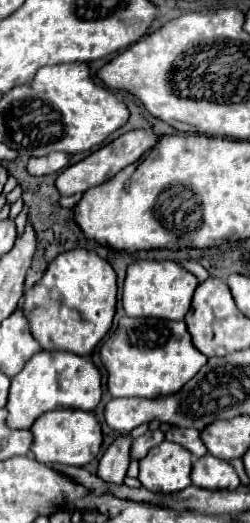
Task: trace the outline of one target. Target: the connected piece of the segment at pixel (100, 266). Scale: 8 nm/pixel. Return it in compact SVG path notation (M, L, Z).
M74 249L60 253L48 265L44 277L32 289L24 291L22 311L42 349L90 355L112 327L116 311L116 273L112 265L94 251Z

